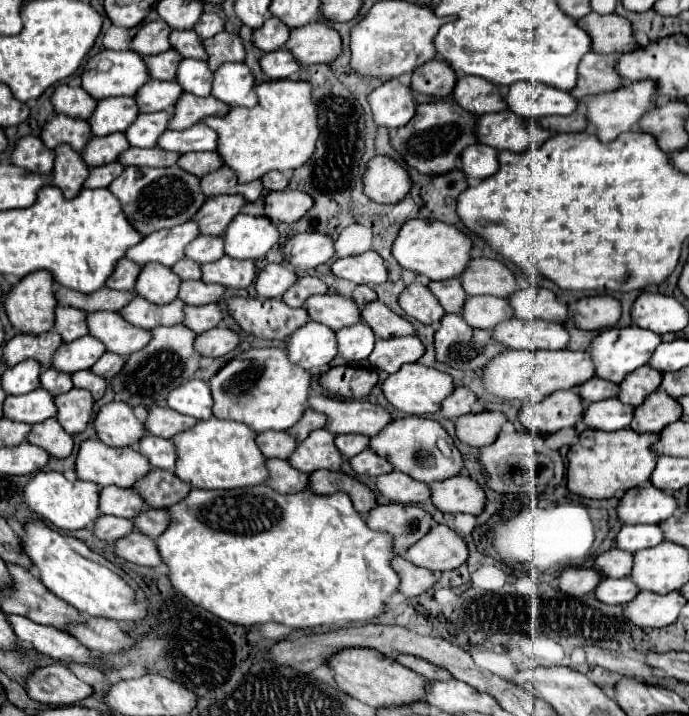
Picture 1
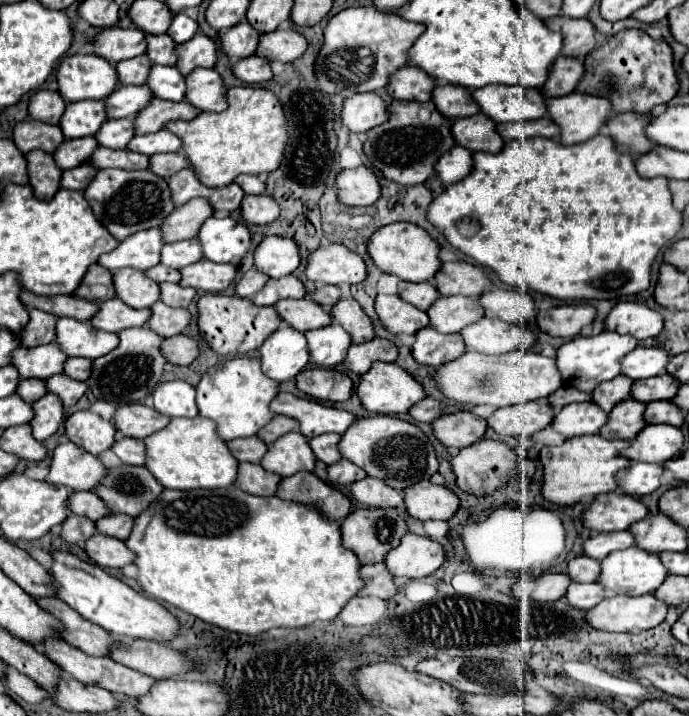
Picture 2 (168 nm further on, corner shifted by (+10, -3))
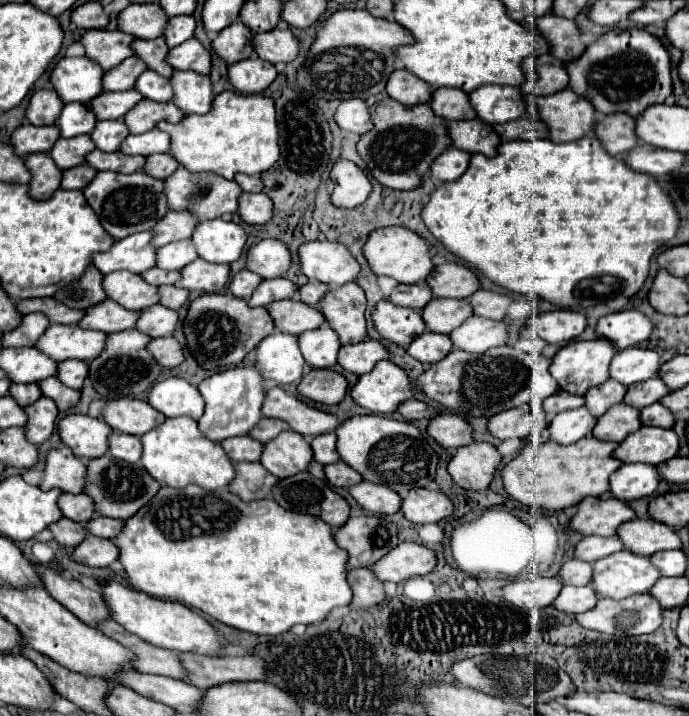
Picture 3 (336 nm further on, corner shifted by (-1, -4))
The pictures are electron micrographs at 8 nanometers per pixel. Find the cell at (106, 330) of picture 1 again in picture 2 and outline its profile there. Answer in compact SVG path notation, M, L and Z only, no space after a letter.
M59 318L57 320L57 338L55 344L67 356L81 356L81 358L99 358L111 352L117 346L117 334L95 330L85 320L73 318Z

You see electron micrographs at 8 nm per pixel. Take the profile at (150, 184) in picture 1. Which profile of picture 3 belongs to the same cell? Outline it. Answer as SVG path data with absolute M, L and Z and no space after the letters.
M98 171L98 177L84 189L88 205L96 211L102 227L114 237L124 239L132 233L150 231L168 213L168 201L164 195L164 181L136 171L132 175L120 175L114 171Z

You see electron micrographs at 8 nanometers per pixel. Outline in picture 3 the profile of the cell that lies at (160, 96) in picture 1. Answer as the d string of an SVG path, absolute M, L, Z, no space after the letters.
M136 89L122 91L122 93L104 91L90 105L92 105L92 109L96 109L98 119L122 119L142 99L144 99L144 95Z

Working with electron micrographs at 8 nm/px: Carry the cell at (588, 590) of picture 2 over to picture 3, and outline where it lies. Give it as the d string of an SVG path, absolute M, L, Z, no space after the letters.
M586 585L586 587L564 587L560 591L560 597L556 597L554 601L554 607L564 611L564 613L584 613L584 611L590 611L596 607L596 601L598 601L598 595L594 591L592 585Z

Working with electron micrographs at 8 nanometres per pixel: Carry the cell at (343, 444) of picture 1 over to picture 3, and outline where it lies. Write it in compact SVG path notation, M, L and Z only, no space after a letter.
M324 433L310 441L312 451L316 451L316 461L322 465L330 465L340 461L340 455L336 451L336 433Z

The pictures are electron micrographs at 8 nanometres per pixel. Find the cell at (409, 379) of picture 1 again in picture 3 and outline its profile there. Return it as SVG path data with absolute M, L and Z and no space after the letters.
M378 361L376 367L362 375L352 387L354 401L376 415L396 413L398 407L414 399L408 373L392 361Z

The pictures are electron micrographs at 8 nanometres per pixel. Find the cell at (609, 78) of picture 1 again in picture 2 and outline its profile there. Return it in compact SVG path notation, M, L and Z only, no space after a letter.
M559 56L557 64L553 64L553 72L549 72L549 80L543 84L541 94L545 98L571 94L583 76L583 62L567 56Z

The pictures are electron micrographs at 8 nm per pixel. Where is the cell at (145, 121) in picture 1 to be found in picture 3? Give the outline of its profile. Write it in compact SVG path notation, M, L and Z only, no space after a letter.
M122 119L118 121L98 121L96 129L92 131L92 141L96 141L96 147L100 151L118 151L122 141L130 135L126 123Z

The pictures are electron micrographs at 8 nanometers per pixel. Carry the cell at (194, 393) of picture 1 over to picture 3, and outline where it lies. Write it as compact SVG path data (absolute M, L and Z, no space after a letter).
M168 377L152 387L148 403L166 417L188 415L200 419L204 413L204 399L200 391L182 377Z

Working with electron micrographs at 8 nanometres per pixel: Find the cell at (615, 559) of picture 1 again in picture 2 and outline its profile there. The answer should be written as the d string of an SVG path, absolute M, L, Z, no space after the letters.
M577 556L567 562L567 576L573 582L595 582L599 576L599 562L589 556Z

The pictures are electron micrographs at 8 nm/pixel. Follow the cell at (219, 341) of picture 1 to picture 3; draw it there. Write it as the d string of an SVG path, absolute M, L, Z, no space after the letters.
M174 337L152 339L148 349L156 357L156 361L160 361L162 367L178 367L186 359L182 345Z

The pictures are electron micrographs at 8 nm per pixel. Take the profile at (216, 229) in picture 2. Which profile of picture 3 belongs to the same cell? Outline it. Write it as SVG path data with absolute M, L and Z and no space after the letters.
M212 219L198 223L192 241L204 261L210 263L234 263L240 259L246 245L246 231L234 223L224 219Z

